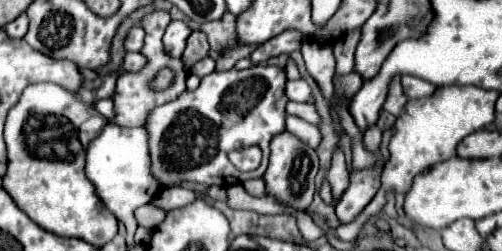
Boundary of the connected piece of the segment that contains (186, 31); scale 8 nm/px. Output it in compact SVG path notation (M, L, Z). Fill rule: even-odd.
M172 20L164 34L166 52L170 52L170 56L182 56L190 34L192 34L192 28L184 20Z

